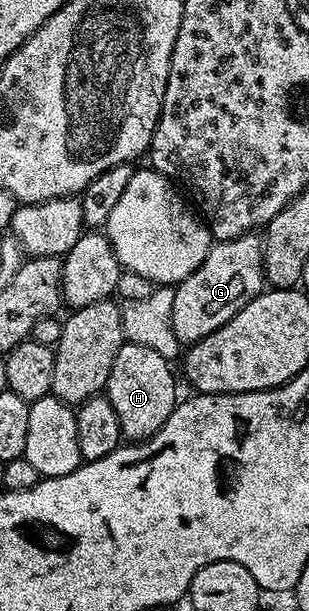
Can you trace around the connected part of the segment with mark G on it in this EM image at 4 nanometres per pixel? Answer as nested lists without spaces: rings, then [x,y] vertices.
[[[258,233],[215,242],[199,267],[174,287],[173,332],[177,332],[177,340],[190,344],[209,336],[209,332],[217,332],[264,289],[263,238]]]

